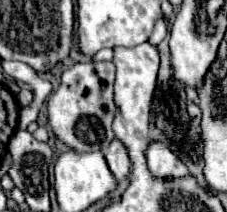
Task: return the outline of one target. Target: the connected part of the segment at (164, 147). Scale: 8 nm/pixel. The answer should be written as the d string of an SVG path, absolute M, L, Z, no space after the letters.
M152 141L148 151L148 167L154 177L182 177L188 175L188 167L174 155L166 141Z

